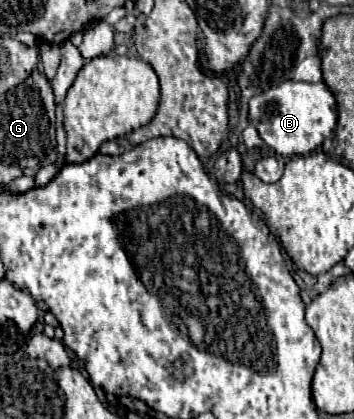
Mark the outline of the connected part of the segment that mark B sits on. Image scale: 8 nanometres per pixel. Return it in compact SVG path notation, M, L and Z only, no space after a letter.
M284 81L250 99L250 123L258 129L264 143L278 155L304 155L322 145L324 139L332 137L338 119L334 95L320 83L298 83Z

